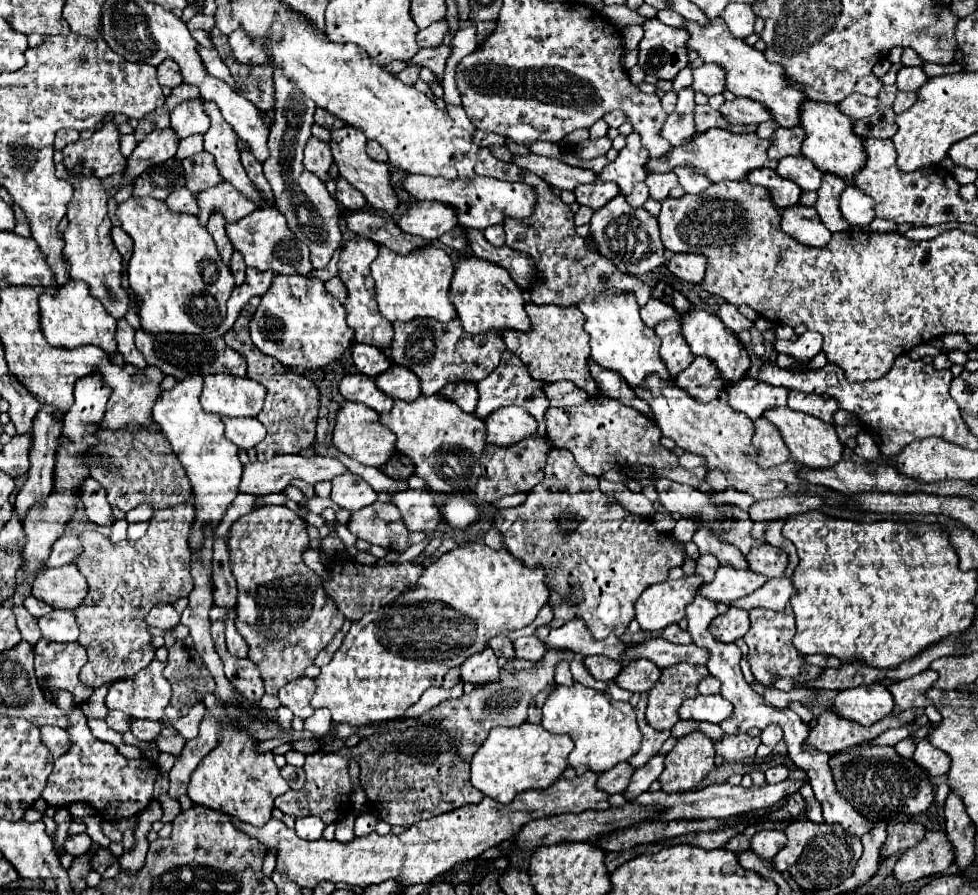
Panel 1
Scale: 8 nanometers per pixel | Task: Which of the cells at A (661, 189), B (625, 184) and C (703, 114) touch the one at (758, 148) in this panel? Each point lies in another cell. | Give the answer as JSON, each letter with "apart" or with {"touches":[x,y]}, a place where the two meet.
{"A":{"touches":[660,172]},"B":{"touches":[645,166]},"C":{"touches":[727,129]}}

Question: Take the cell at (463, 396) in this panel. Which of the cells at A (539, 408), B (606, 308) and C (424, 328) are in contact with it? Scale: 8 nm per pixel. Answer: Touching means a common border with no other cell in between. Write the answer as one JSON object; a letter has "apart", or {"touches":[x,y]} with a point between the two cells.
{"A":{"touches":[478,397]},"B":"apart","C":{"touches":[457,381]}}

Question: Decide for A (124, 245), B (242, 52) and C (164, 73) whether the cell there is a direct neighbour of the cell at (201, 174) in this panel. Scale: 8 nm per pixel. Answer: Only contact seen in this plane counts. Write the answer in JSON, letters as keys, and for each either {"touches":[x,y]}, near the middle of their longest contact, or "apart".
{"A":"apart","B":"apart","C":"apart"}

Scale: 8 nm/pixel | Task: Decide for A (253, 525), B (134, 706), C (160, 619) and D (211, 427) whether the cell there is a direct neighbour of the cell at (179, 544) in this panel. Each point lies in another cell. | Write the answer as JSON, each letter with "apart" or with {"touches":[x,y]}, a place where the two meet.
{"A":"apart","B":{"touches":[136,673]},"C":{"touches":[154,607]},"D":{"touches":[189,529]}}

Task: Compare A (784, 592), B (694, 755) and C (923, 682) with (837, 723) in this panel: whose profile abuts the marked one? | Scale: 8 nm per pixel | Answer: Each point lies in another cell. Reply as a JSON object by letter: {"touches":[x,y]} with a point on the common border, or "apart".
{"A":"apart","B":"apart","C":{"touches":[905,709]}}

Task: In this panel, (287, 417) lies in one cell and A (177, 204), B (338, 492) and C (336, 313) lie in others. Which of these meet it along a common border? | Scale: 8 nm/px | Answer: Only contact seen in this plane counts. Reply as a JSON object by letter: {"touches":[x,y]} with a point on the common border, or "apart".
{"A":"apart","B":"apart","C":{"touches":[258,348]}}

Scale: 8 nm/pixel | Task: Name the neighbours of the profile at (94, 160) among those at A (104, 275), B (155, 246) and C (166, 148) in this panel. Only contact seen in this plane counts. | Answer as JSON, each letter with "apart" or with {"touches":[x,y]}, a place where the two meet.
{"A":{"touches":[79,172]},"B":"apart","C":{"touches":[124,167]}}

